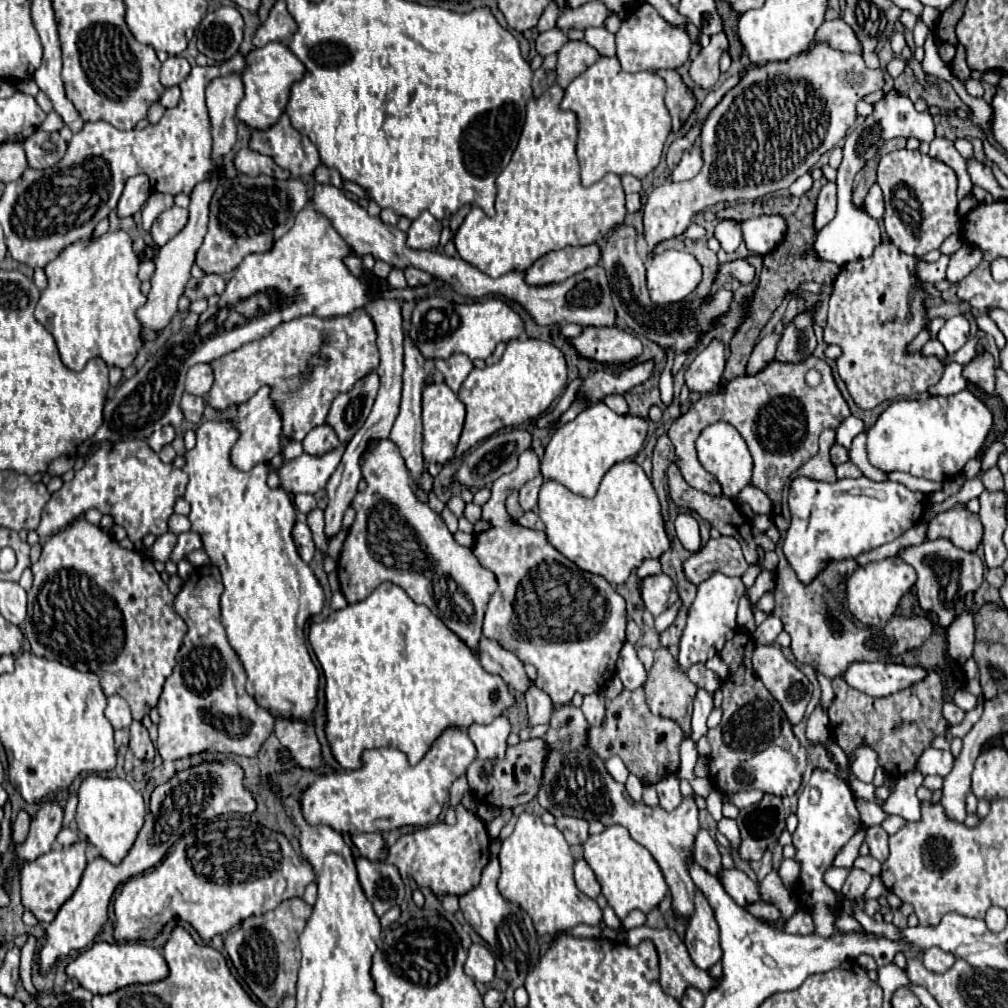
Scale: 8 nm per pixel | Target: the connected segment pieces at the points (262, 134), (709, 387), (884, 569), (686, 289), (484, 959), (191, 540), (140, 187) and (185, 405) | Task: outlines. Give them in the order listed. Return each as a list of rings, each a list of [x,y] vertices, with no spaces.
[[[283,113],[281,119],[265,131],[251,131],[249,147],[253,151],[273,157],[273,161],[281,169],[291,171],[293,177],[311,175],[321,163],[317,147],[305,135],[291,127],[287,113]]]
[[[713,341],[709,343],[709,347],[699,351],[693,363],[685,371],[685,383],[689,391],[695,393],[717,391],[725,369],[725,359],[727,359],[725,347],[719,341]]]
[[[883,559],[879,563],[869,563],[865,567],[859,567],[849,579],[847,579],[847,603],[849,611],[869,627],[885,627],[887,621],[893,617],[899,599],[915,585],[917,575],[915,569],[909,563],[903,563],[903,559]]]
[[[667,249],[647,265],[647,289],[655,305],[685,299],[701,281],[701,265],[687,251]]]
[[[471,945],[467,961],[465,961],[465,973],[481,983],[493,981],[495,977],[493,955],[483,945]]]
[[[185,531],[179,535],[179,541],[171,553],[171,559],[175,563],[179,563],[187,553],[195,551],[195,549],[203,549],[203,541],[201,541],[201,535],[195,533],[195,531]]]
[[[141,173],[141,175],[129,177],[121,193],[121,199],[119,199],[119,207],[117,207],[119,217],[129,217],[135,211],[139,211],[145,205],[149,195],[151,195],[151,185],[149,185],[147,175]]]
[[[183,393],[183,397],[181,397],[181,411],[183,411],[187,421],[197,423],[201,419],[203,411],[205,411],[205,399],[189,395],[189,393]]]

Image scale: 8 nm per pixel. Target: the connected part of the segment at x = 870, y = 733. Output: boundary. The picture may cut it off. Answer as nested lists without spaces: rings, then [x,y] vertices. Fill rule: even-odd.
[[[927,673],[927,677],[911,689],[903,689],[897,695],[881,699],[863,695],[861,691],[849,687],[843,677],[835,677],[831,683],[835,693],[829,707],[831,737],[847,755],[849,765],[851,759],[855,759],[855,749],[867,745],[879,755],[879,767],[885,775],[897,779],[917,767],[919,755],[929,747],[933,737],[945,735],[947,731],[947,721],[941,715],[943,685],[937,673]]]

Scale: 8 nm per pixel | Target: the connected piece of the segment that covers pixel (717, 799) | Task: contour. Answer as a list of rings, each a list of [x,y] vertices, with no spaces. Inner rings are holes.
[[[713,789],[705,801],[707,801],[707,811],[713,815],[713,819],[719,821],[719,817],[723,817],[721,815],[721,795],[719,795],[719,791]]]

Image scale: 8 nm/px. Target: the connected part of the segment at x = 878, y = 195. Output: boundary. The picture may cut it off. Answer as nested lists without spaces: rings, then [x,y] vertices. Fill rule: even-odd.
[[[877,183],[869,189],[863,207],[873,219],[881,219],[883,217],[883,213],[885,213],[885,209],[883,209],[883,193],[881,193],[881,187]]]

